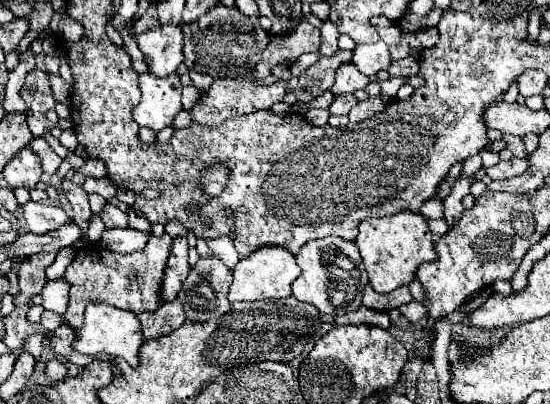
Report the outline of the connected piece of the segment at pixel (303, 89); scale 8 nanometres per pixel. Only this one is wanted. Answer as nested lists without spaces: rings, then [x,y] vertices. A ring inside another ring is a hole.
[[[338,50],[334,56],[322,56],[318,60],[318,64],[310,66],[308,70],[304,70],[298,78],[298,86],[296,86],[296,98],[298,102],[310,102],[316,96],[320,96],[322,92],[326,92],[332,82],[334,82],[334,72],[344,64],[350,62],[352,52],[350,50]]]

